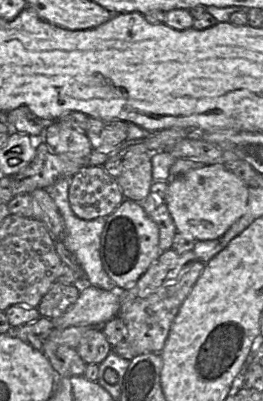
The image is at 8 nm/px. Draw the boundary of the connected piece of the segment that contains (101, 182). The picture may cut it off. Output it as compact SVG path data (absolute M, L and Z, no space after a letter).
M99 165L82 168L70 178L69 204L84 220L109 216L125 200L116 178Z

